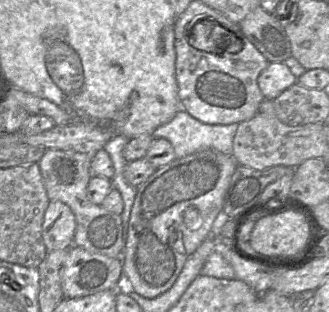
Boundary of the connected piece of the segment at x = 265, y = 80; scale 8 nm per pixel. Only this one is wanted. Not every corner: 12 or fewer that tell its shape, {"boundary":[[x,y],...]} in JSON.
{"boundary":[[269,62],[258,76],[273,101],[297,79],[284,62]]}

